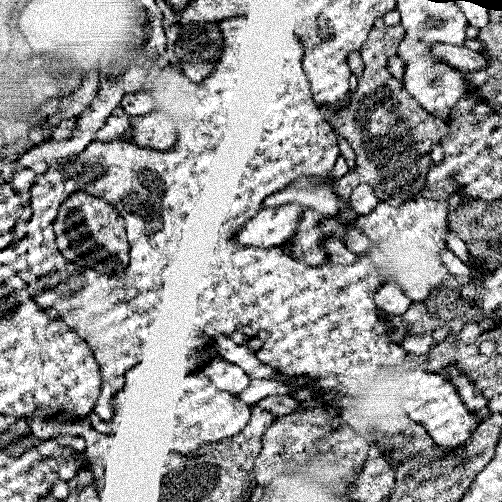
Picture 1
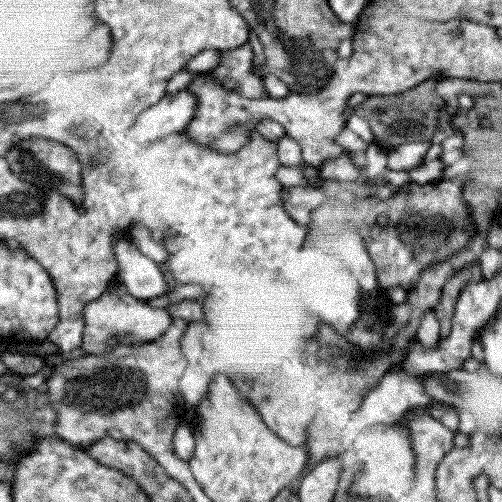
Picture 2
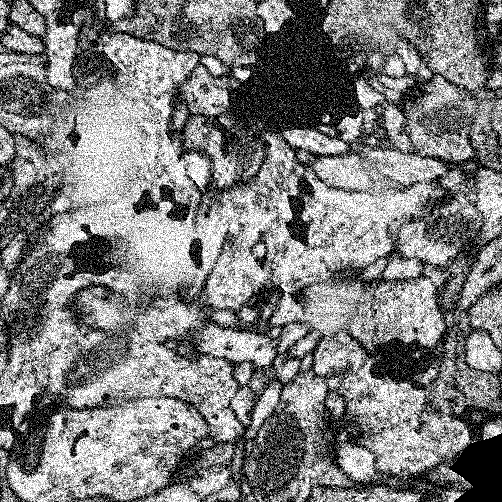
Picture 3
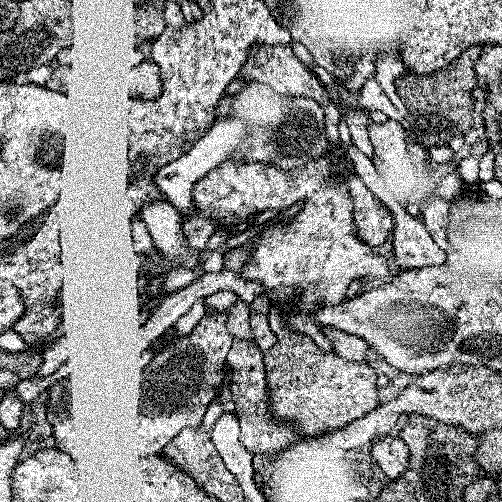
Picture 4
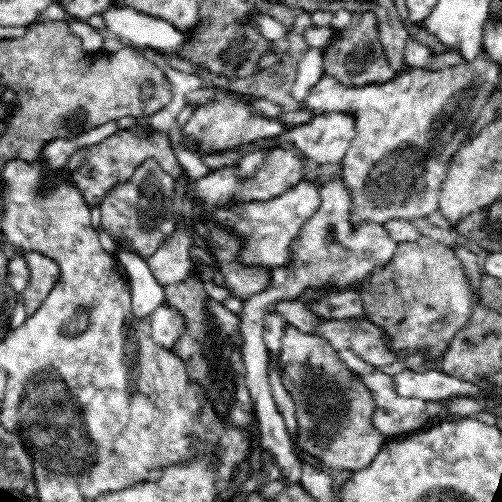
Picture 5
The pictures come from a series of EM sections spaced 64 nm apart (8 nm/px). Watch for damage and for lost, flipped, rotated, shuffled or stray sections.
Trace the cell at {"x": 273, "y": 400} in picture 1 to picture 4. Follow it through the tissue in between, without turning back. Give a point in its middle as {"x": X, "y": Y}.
{"x": 221, "y": 301}

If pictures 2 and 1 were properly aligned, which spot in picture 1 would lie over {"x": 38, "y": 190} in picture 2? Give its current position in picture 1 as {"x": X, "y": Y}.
{"x": 80, "y": 264}

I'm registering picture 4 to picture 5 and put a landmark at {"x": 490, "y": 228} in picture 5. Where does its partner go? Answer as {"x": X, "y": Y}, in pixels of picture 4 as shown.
{"x": 429, "y": 436}

